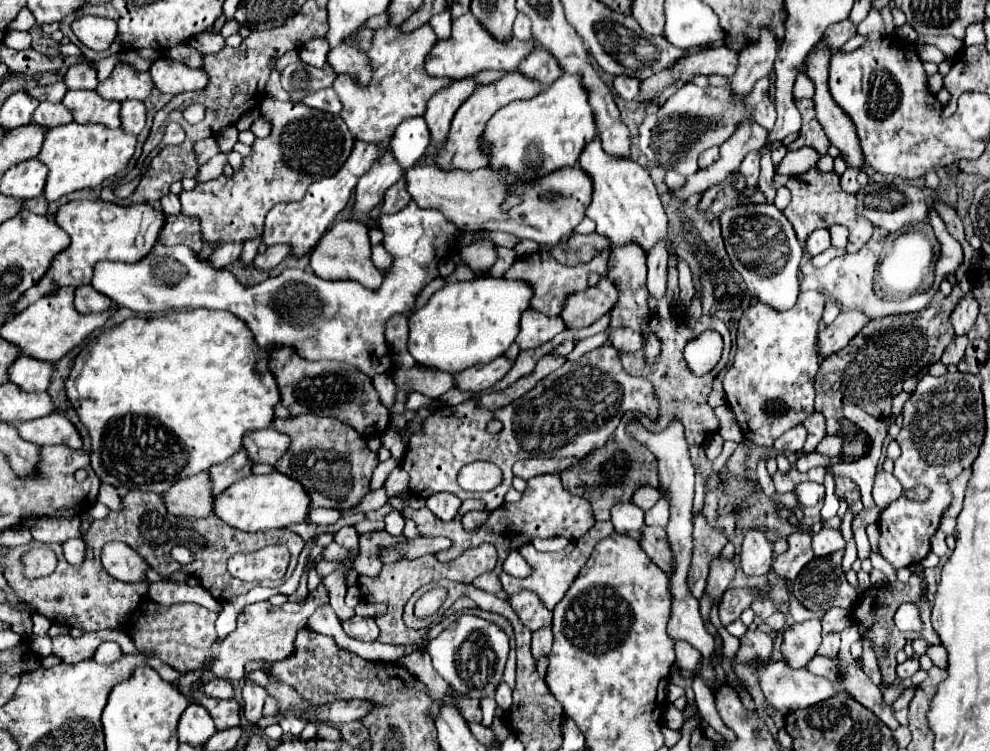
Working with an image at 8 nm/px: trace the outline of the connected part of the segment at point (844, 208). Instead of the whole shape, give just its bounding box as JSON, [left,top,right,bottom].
[783,169,873,253]

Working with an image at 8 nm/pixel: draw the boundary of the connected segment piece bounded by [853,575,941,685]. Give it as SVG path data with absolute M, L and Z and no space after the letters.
M911 575L911 579L907 583L895 583L893 587L889 585L883 585L883 587L873 587L873 589L867 589L865 595L861 599L857 599L857 605L853 609L853 619L859 621L861 625L861 637L867 637L871 639L873 647L877 649L879 657L881 657L881 673L883 673L883 683L885 685L891 685L895 681L895 667L897 667L897 661L895 661L895 653L905 645L905 635L893 627L895 621L893 621L893 615L897 611L897 607L905 601L913 601L913 603L921 603L919 605L919 611L921 611L921 617L923 617L923 631L921 631L921 637L925 641L929 641L931 645L941 645L941 639L935 635L933 631L933 625L931 625L931 605L927 601L927 597L923 595L923 579L921 575Z

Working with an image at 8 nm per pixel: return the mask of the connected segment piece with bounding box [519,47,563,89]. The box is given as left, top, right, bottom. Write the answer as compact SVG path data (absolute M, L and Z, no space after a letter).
M543 47L531 51L527 59L521 61L519 69L533 79L541 79L541 89L547 89L555 79L559 79L559 75L563 75L563 69L557 65L557 59L553 59L553 55Z

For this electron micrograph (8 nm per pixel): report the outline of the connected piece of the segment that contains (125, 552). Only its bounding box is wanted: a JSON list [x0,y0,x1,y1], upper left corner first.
[101,541,149,581]

